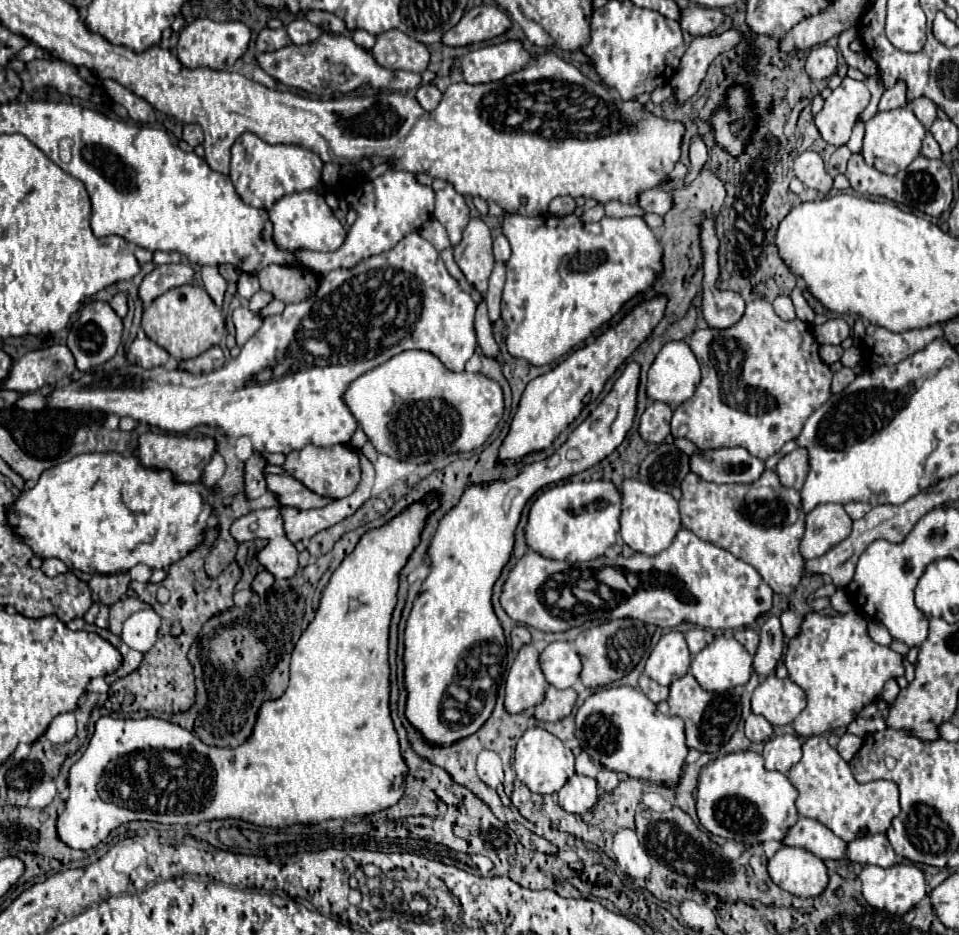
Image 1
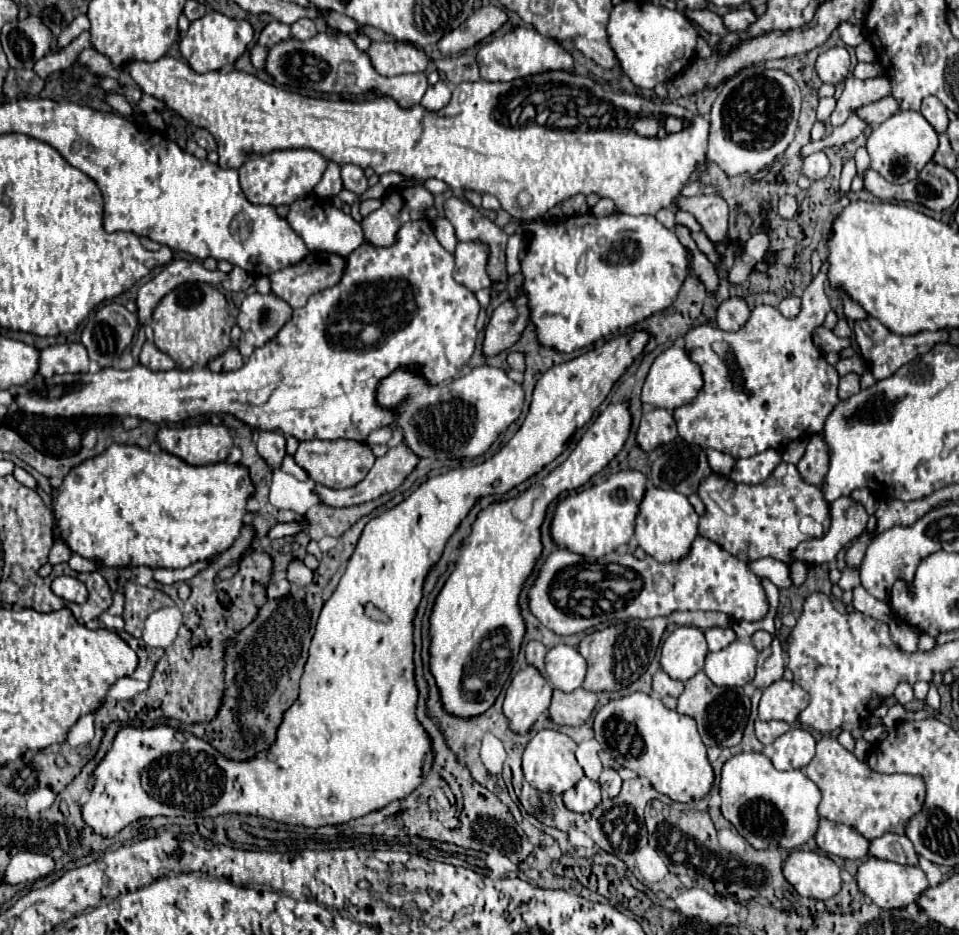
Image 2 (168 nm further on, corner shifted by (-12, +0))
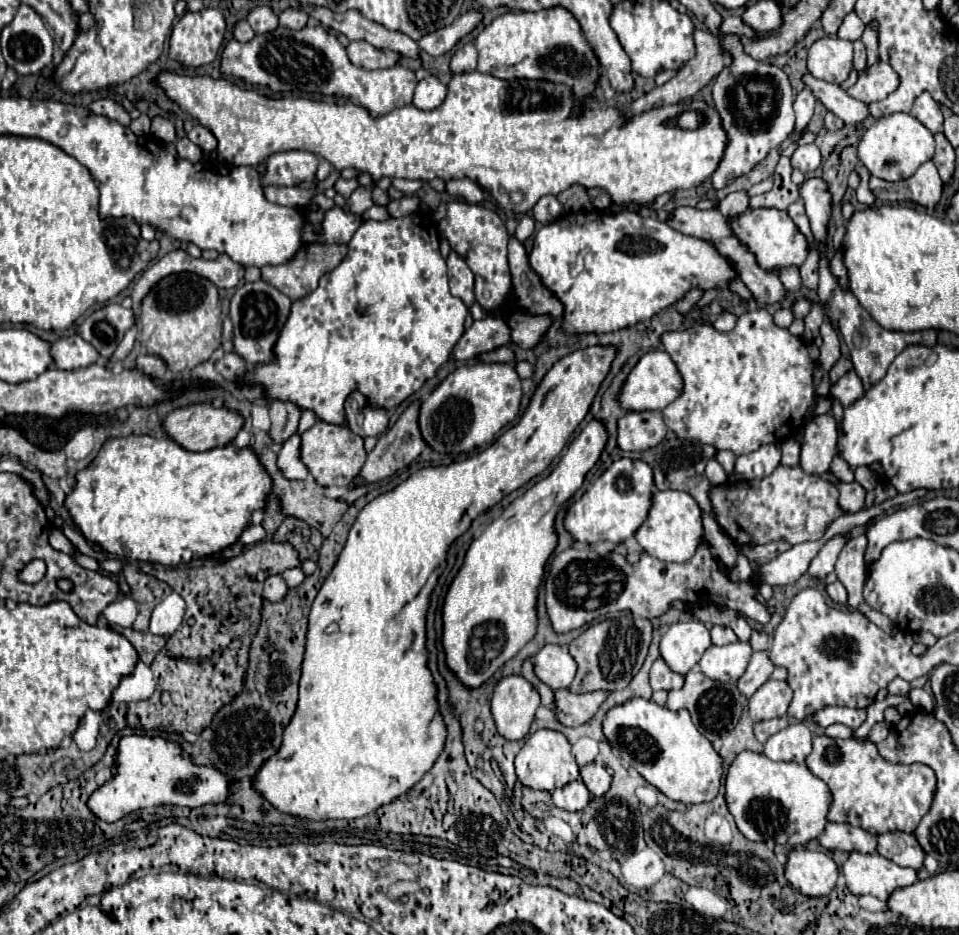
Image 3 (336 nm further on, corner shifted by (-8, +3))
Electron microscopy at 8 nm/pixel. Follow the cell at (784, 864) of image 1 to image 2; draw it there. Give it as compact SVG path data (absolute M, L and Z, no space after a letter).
M797 849L789 853L783 865L785 879L801 897L831 899L841 889L841 869L827 855Z

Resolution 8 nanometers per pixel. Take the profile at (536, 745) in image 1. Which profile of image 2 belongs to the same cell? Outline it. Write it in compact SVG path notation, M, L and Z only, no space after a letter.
M543 729L539 731L525 747L523 753L523 775L525 779L539 791L547 793L565 793L567 789L575 787L575 783L583 777L583 769L579 767L575 759L575 747L577 743L563 735L561 731L553 729Z

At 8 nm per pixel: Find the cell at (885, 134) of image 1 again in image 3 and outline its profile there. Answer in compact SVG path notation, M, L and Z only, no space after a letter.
M903 112L879 118L873 126L867 128L859 142L859 160L873 176L883 178L887 182L897 182L913 176L923 162L933 158L933 152L935 140L931 130L927 130L915 116Z

